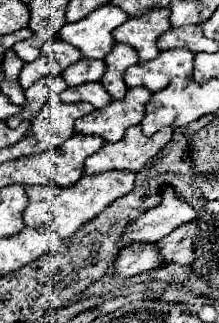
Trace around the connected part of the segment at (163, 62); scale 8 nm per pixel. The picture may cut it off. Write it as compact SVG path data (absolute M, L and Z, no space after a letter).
M164 50L150 62L138 62L128 68L124 82L128 88L144 86L150 92L160 92L168 86L172 78L190 78L192 76L194 54L188 50Z

